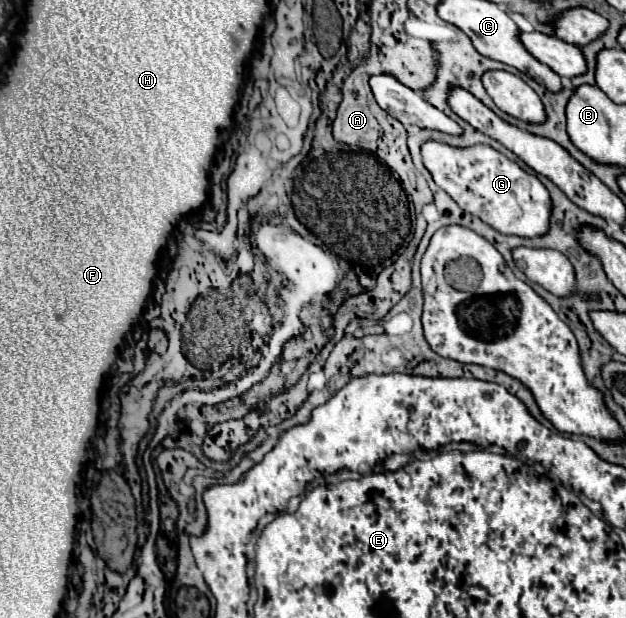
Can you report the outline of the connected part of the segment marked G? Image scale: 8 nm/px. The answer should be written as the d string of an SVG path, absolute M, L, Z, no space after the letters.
M427 139L421 145L421 155L433 181L449 193L463 211L477 215L493 229L519 237L539 237L549 231L551 199L545 185L497 149L489 145L451 147L447 143Z

